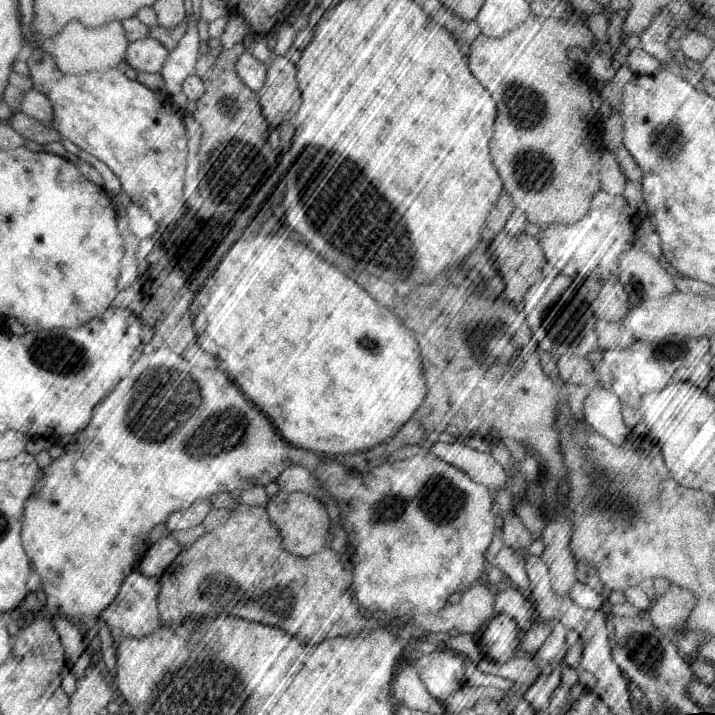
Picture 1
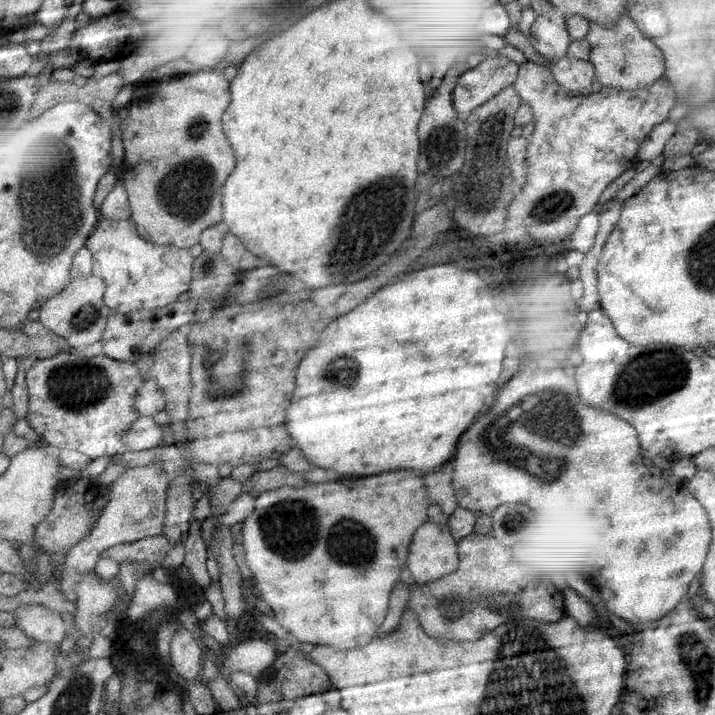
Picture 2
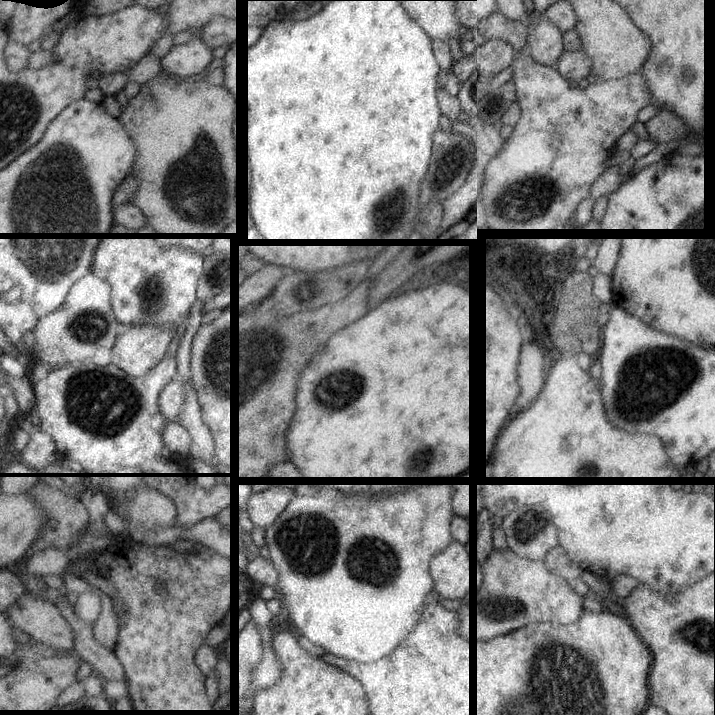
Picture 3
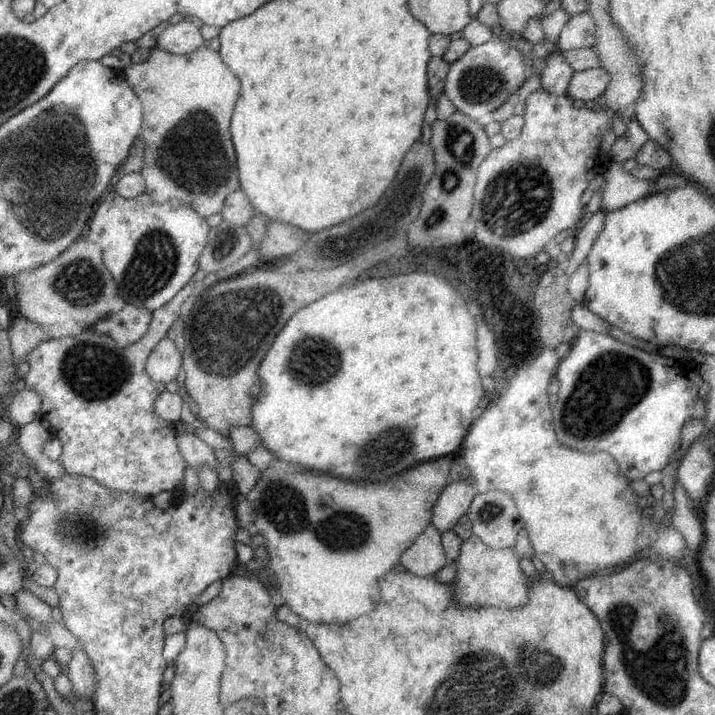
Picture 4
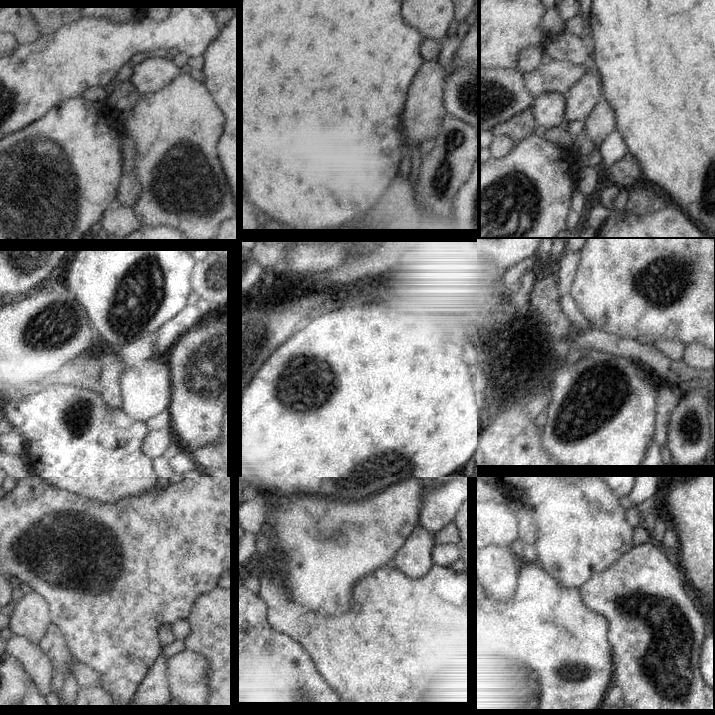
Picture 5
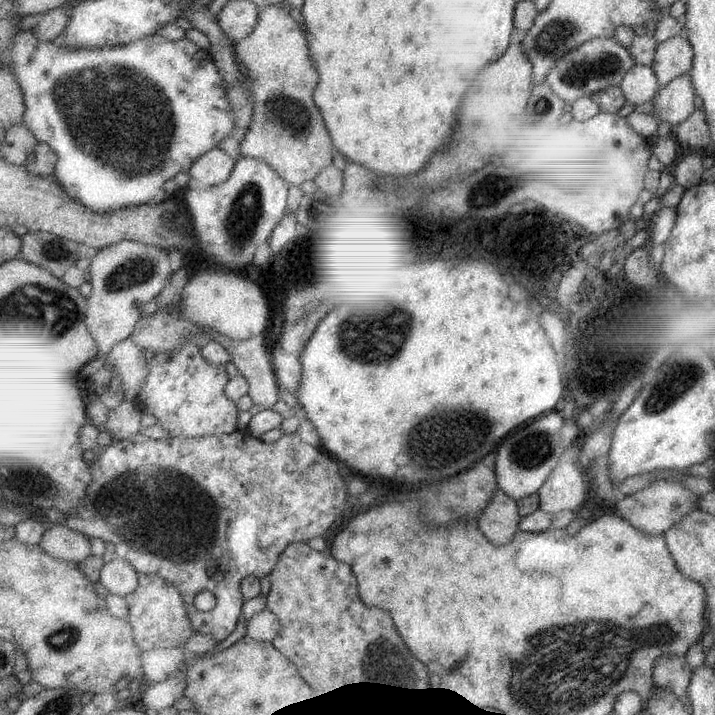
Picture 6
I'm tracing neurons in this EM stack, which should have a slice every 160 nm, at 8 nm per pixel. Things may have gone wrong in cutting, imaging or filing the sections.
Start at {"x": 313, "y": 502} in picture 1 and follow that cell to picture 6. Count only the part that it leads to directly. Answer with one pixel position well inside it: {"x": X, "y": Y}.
{"x": 500, "y": 521}

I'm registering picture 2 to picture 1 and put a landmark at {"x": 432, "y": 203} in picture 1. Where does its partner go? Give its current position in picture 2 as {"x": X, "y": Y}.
{"x": 285, "y": 226}

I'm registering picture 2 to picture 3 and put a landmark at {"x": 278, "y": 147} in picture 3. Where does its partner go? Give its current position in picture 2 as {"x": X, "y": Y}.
{"x": 265, "y": 139}

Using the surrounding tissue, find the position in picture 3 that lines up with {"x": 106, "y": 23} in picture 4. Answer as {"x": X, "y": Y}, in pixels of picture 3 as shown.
{"x": 106, "y": 57}

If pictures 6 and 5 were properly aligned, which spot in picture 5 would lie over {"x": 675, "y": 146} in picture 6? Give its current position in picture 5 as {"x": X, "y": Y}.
{"x": 596, "y": 184}

